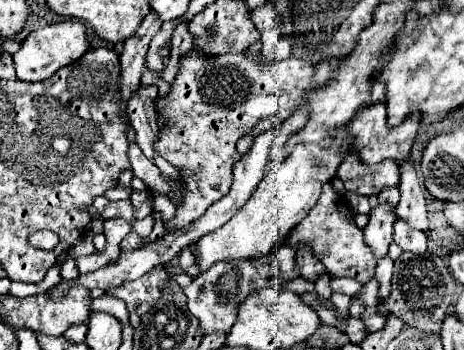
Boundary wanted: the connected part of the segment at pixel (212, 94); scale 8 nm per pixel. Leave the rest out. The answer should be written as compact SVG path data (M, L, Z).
M193 47L179 59L179 71L169 85L169 93L163 97L157 95L153 101L157 117L165 121L159 125L153 149L179 169L177 185L161 175L157 165L143 155L137 141L129 145L133 175L139 177L149 191L179 199L181 205L177 205L177 215L173 219L175 229L201 217L211 203L227 195L233 165L241 159L235 143L249 133L259 119L267 117L269 95L277 95L279 113L287 119L311 85L311 75L313 65L295 55L285 61L267 63L261 55L251 55L249 51L229 51L227 55L211 57L199 55Z

